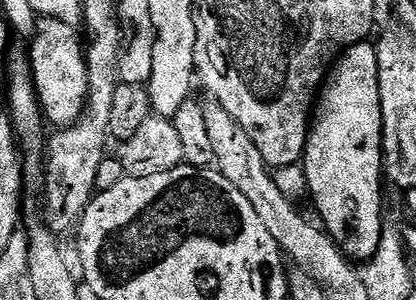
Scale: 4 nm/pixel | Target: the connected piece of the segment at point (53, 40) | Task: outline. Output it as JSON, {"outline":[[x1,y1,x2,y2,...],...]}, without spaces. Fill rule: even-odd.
{"outline":[[41,16,36,22,36,35,30,41,33,83,43,115,56,124,57,130,81,120,88,100,88,58,86,45,80,42,78,29,59,19]]}

